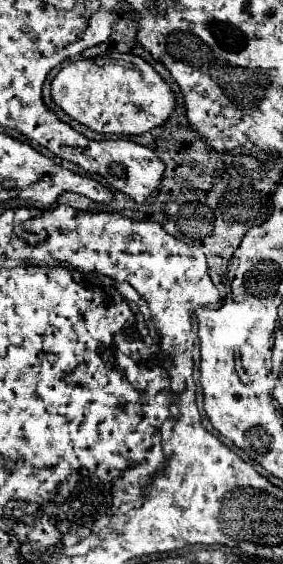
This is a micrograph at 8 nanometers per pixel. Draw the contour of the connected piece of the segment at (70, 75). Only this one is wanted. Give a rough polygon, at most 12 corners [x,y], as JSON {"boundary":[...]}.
{"boundary":[[77,60],[55,104],[103,134],[143,134],[175,108],[167,82],[133,64]]}

